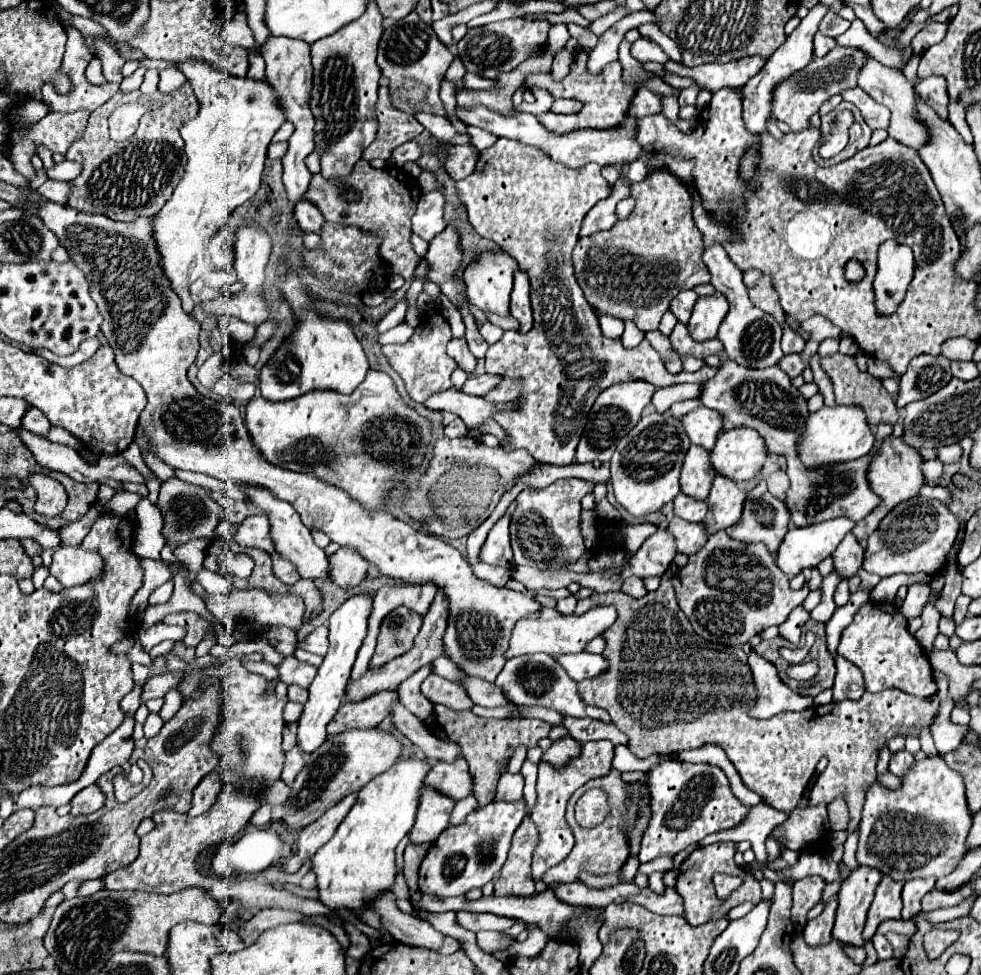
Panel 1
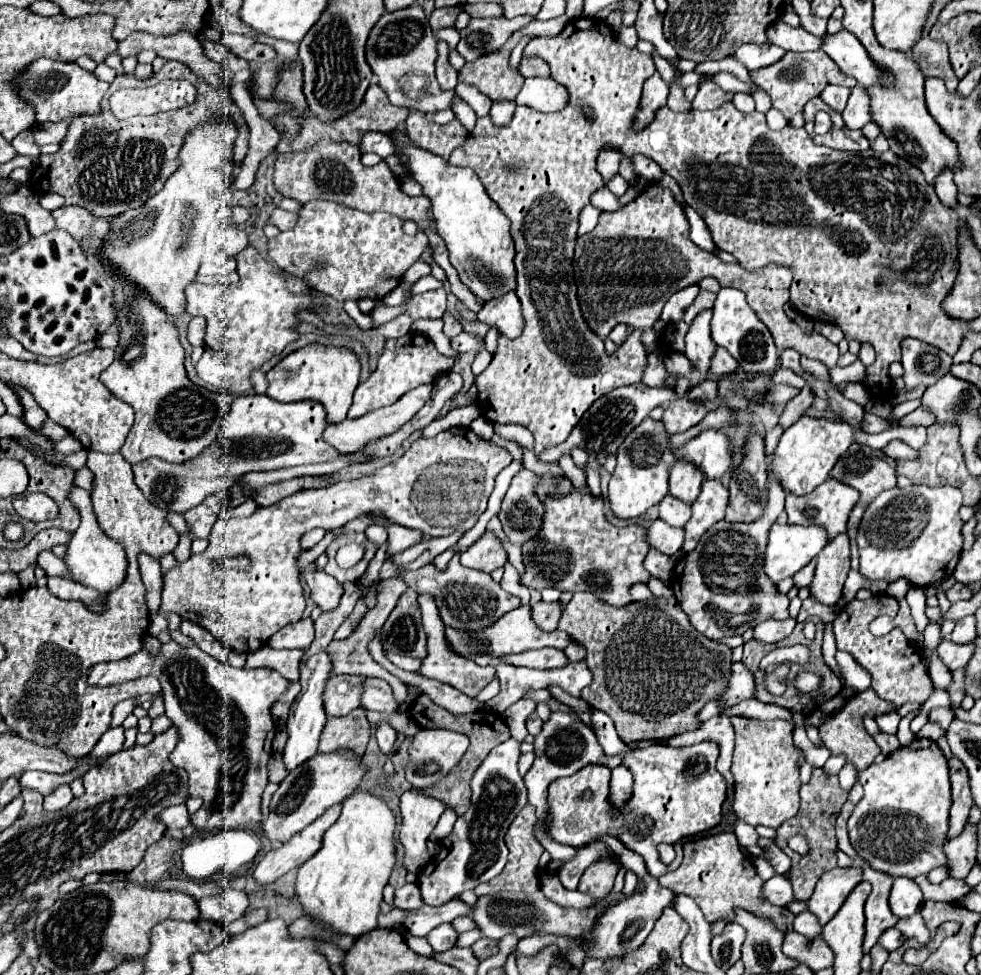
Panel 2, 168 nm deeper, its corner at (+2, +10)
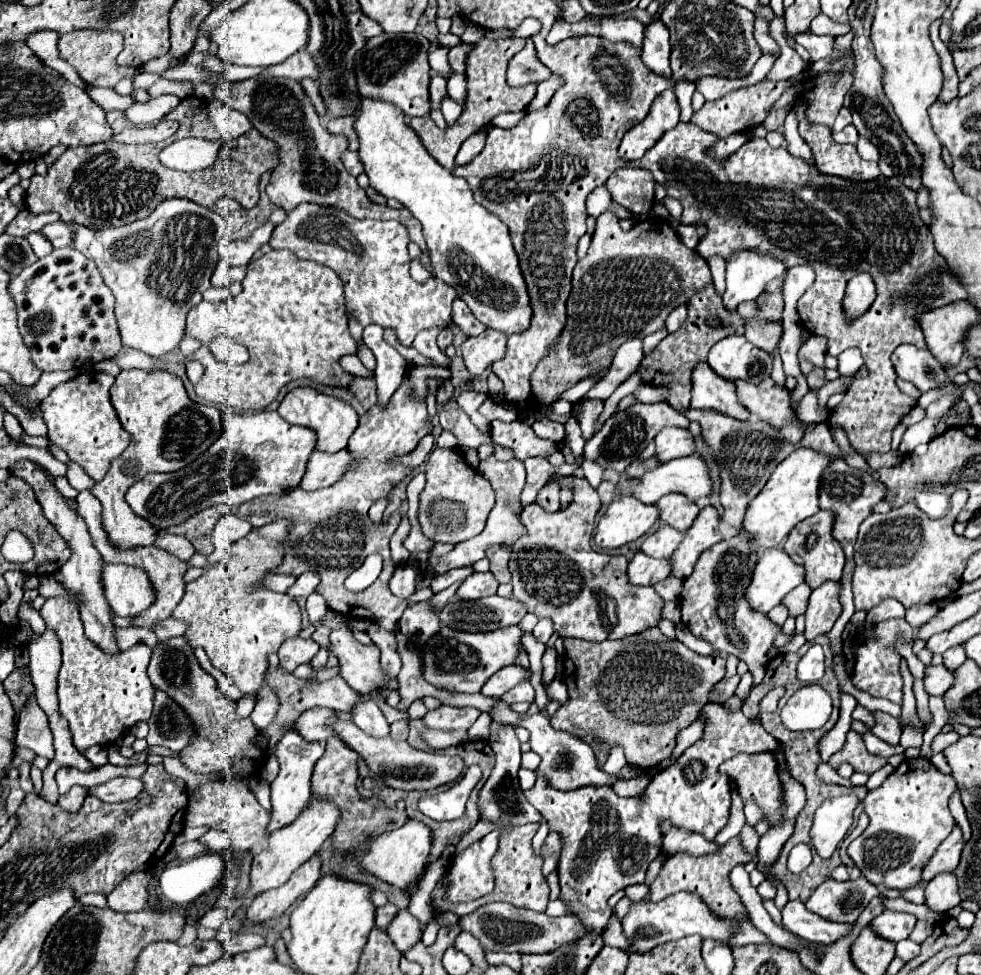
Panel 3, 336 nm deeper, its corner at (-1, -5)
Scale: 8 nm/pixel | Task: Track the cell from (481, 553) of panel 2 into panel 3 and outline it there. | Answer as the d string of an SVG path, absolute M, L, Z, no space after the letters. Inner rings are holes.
M490 572L470 574L458 588L456 598L458 600L478 600L478 598L496 594L496 588L498 588L498 580L494 580L494 576Z

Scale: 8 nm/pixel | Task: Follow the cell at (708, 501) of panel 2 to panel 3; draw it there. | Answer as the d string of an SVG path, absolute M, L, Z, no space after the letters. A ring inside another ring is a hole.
M706 506L700 510L692 528L684 534L684 540L680 542L678 550L670 556L670 566L672 566L670 574L672 576L686 580L692 574L692 568L694 568L696 560L700 558L700 554L722 540L718 522L720 520L718 520L716 508Z

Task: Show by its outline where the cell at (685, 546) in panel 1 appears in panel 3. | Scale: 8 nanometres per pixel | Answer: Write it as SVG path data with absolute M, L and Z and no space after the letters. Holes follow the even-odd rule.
M636 552L628 562L628 582L634 586L654 586L670 576L670 560L650 560Z

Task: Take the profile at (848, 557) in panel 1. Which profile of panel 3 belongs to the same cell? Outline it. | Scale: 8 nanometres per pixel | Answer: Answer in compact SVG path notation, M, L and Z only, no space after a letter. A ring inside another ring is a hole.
M838 582L834 584L822 584L810 594L806 616L806 630L804 636L808 642L812 642L816 636L828 634L838 620L842 606L838 602Z

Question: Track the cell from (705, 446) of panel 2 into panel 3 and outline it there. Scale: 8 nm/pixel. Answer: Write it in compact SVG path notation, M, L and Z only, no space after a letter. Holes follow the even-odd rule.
M690 454L686 458L670 460L670 464L660 464L658 468L644 472L640 478L630 478L626 472L622 472L616 486L618 486L620 496L634 496L644 504L656 504L662 496L666 496L670 492L684 494L686 498L696 502L698 498L708 498L708 494L712 490L712 480L708 476L704 460L698 454Z

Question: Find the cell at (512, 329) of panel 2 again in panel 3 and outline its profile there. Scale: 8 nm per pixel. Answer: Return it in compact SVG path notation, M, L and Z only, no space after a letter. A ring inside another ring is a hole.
M488 328L474 338L466 338L462 344L464 364L472 376L482 376L488 366L502 358L502 354L506 354L506 336Z

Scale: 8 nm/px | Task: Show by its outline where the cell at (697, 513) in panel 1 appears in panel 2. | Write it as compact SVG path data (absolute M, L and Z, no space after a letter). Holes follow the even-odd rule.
M667 495L659 503L659 517L665 519L667 523L675 525L675 527L683 527L691 519L691 505L679 501L673 495Z

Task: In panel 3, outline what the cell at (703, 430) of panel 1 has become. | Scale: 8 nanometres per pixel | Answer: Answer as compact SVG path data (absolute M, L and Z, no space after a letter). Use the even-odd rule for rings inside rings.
M664 428L656 438L656 452L654 458L664 464L670 462L674 458L682 458L682 456L690 456L696 446L694 446L694 436L690 434L690 430L682 430L682 428Z

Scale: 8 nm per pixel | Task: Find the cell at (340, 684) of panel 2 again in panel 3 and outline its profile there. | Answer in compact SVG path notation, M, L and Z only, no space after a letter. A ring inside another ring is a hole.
M312 708L306 710L294 724L294 732L298 732L304 740L310 742L320 742L320 740L328 740L330 734L330 724L336 720L334 710L330 708Z

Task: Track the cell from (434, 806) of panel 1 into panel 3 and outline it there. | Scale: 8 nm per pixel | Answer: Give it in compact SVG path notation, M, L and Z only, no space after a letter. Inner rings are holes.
M408 820L402 828L394 832L386 832L378 836L360 862L360 870L364 874L376 876L396 888L406 888L410 880L416 880L422 874L422 864L426 864L426 856L430 852L430 828L426 828L418 820Z

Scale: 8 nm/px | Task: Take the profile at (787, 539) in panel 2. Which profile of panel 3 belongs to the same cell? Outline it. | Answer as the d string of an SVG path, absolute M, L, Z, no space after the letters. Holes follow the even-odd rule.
M770 548L758 558L744 598L752 610L766 614L798 584L802 584L802 568L790 562L780 548Z

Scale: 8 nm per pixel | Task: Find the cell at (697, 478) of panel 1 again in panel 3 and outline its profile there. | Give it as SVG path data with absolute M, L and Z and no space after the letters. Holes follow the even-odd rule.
M670 494L658 500L658 508L660 508L660 520L680 532L686 532L700 512L700 508L692 500L686 500L686 496L678 494Z

